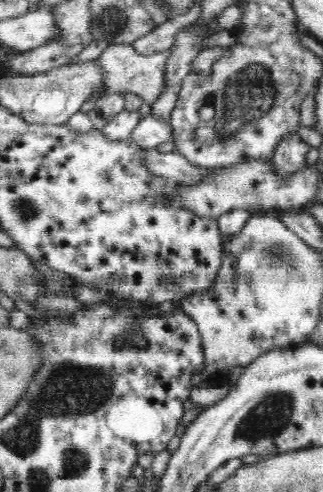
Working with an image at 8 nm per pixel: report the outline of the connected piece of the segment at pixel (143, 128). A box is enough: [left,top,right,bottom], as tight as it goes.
[130,114,174,149]

